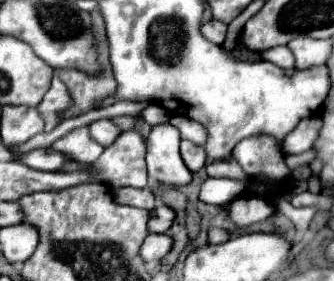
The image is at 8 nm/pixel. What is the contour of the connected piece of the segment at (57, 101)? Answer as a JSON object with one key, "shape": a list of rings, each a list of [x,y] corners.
{"shape":[[[58,73],[52,79],[52,87],[48,89],[48,93],[44,95],[44,99],[38,105],[38,111],[44,119],[44,131],[52,131],[58,123],[60,123],[60,111],[64,111],[64,107],[68,107],[70,103],[70,95],[64,89],[64,83],[58,79]]]}

